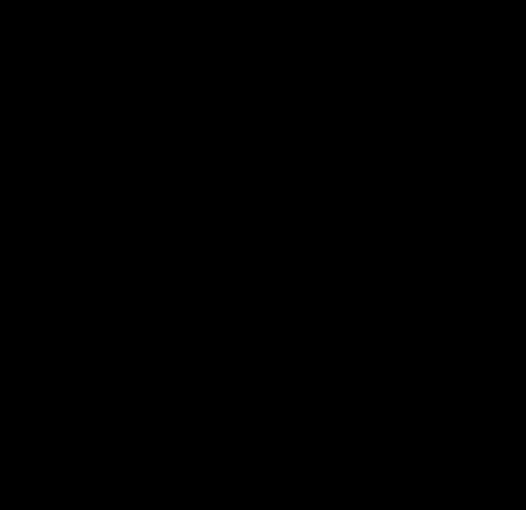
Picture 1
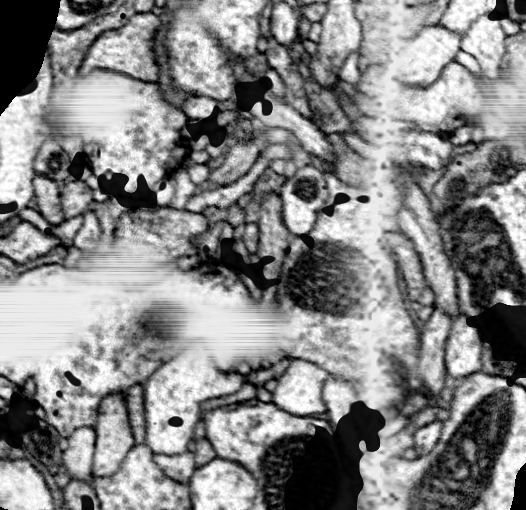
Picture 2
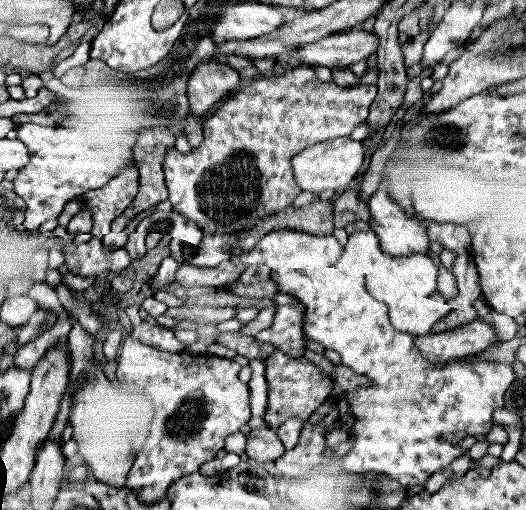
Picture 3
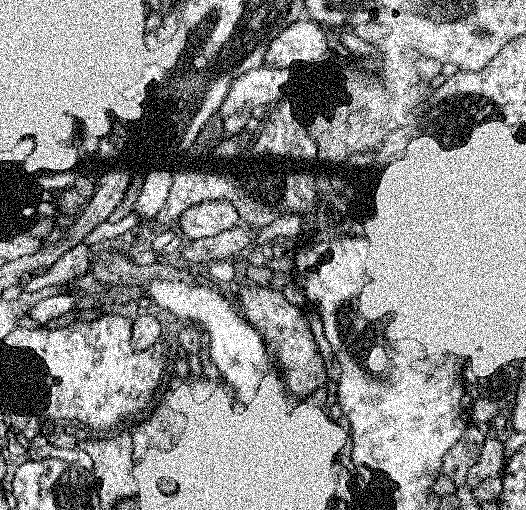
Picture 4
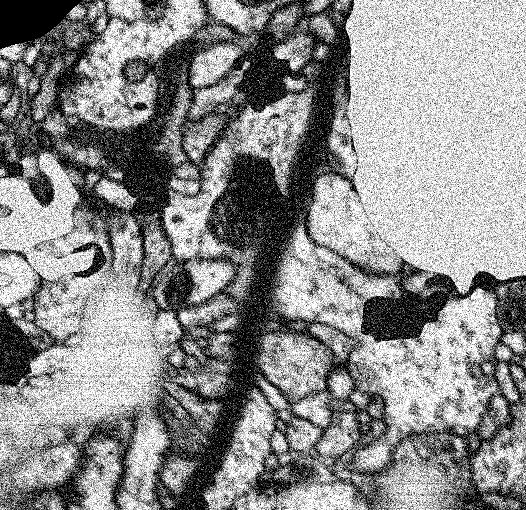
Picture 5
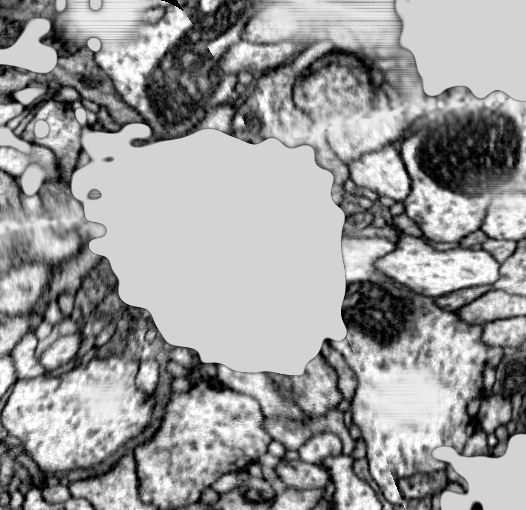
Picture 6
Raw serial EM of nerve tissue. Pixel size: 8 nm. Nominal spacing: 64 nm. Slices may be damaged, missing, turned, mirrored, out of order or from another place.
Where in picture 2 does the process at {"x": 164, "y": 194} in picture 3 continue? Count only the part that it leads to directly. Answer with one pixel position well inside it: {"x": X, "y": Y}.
{"x": 350, "y": 170}

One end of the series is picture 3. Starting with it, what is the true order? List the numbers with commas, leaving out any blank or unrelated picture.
3, 5, 2, 6, 4

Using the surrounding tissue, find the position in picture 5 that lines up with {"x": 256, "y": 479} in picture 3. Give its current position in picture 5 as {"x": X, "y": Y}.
{"x": 308, "y": 471}

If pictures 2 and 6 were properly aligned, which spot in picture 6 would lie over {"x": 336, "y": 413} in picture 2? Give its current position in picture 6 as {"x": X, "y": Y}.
{"x": 389, "y": 131}

